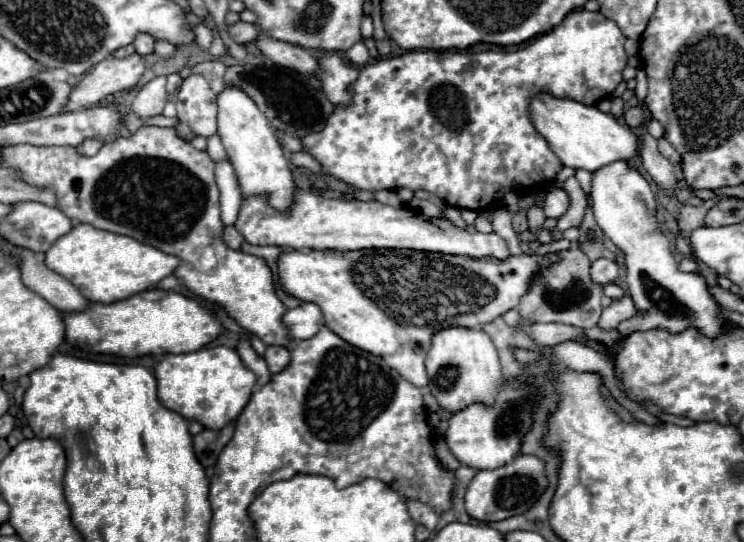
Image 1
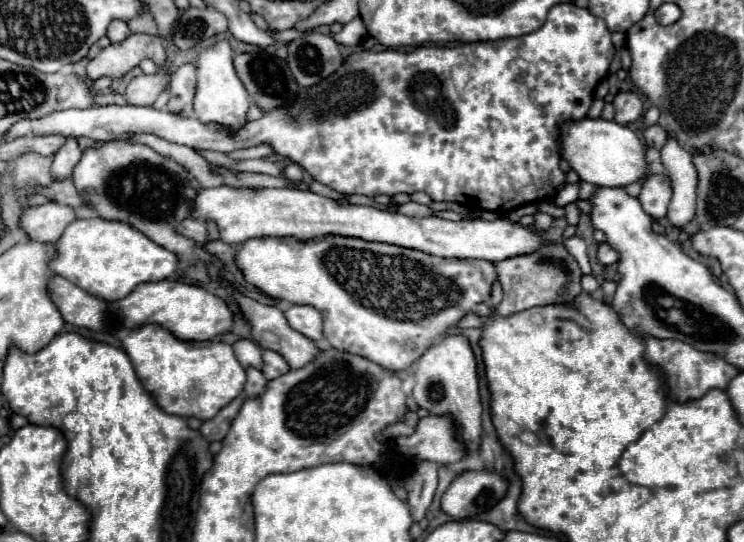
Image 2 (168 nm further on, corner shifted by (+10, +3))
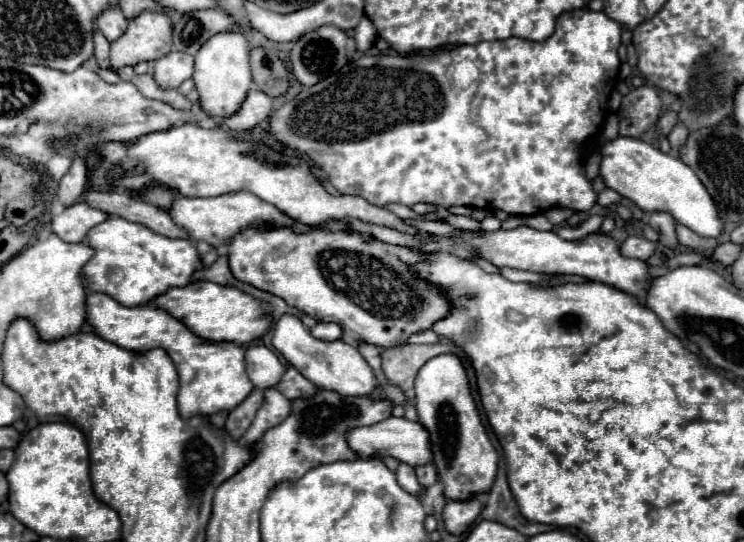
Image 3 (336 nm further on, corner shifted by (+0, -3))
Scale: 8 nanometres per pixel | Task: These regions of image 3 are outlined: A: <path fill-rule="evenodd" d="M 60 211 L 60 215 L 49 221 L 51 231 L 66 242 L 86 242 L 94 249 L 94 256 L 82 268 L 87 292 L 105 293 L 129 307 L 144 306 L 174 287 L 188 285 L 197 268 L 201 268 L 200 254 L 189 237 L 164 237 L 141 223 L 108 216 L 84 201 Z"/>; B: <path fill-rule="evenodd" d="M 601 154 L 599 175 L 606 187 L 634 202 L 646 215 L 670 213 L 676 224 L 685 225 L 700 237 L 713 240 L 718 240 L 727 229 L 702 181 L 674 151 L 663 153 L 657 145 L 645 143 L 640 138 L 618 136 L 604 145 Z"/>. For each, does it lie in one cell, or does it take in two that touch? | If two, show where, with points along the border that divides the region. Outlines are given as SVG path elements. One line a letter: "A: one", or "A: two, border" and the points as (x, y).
A: two, border (108, 218), (96, 224), (85, 235), (85, 241)
B: one

